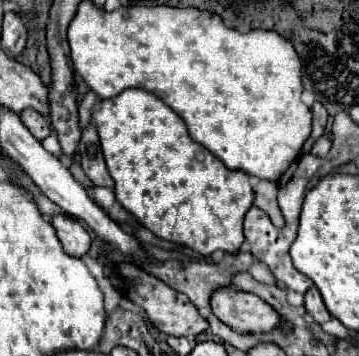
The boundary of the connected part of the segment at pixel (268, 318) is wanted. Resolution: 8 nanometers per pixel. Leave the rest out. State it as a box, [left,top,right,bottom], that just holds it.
[212,287,292,333]

